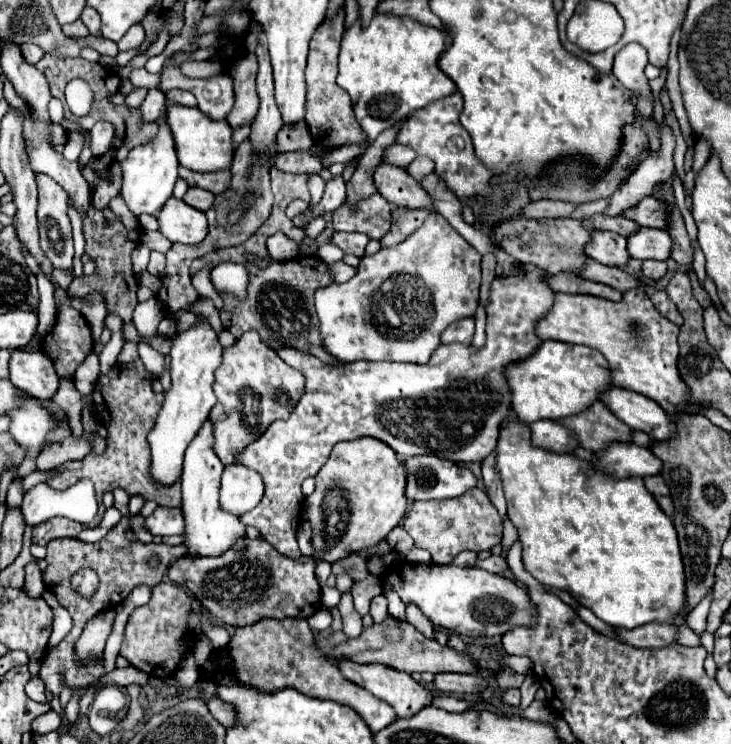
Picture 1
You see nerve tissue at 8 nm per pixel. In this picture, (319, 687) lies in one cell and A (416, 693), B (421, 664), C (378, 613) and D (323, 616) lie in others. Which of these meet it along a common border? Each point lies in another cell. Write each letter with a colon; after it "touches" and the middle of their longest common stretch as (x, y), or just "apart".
A: touches (366, 690)
B: touches (330, 659)
C: apart
D: touches (309, 626)

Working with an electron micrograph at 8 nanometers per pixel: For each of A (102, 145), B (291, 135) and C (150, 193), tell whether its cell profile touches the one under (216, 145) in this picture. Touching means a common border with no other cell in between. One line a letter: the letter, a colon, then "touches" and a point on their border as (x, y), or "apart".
A: apart
B: apart
C: touches (172, 135)

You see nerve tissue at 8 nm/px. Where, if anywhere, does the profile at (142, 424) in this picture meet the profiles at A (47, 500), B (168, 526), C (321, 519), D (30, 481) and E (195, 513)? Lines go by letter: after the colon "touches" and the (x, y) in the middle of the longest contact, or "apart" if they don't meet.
A: touches (75, 483)
B: touches (168, 506)
C: apart
D: touches (53, 475)
E: touches (181, 494)

